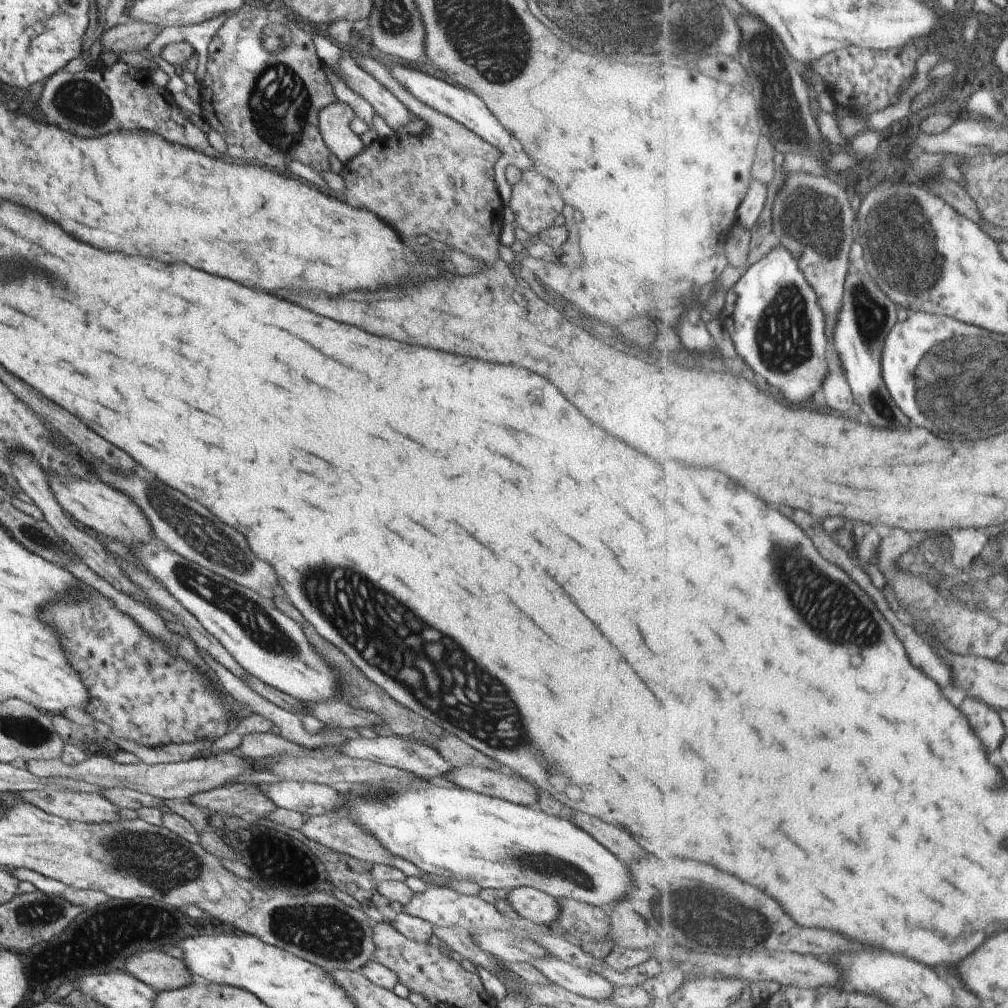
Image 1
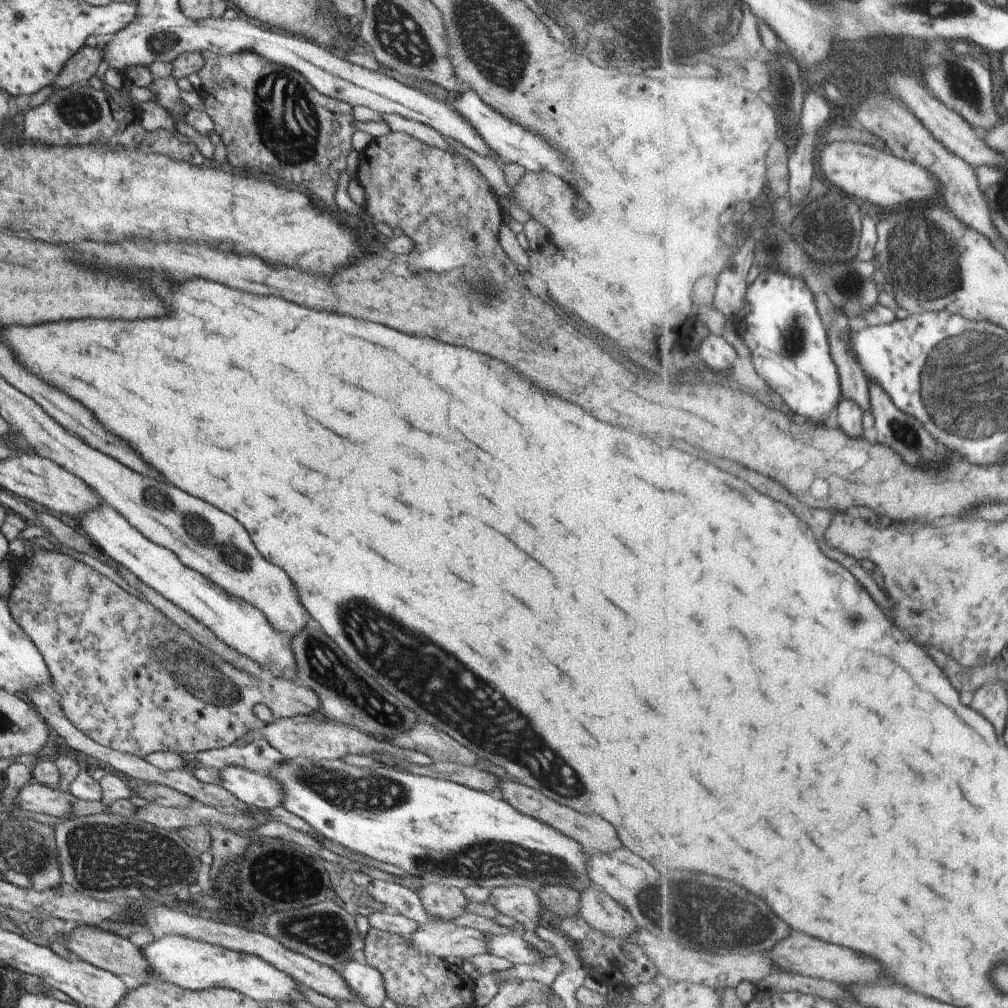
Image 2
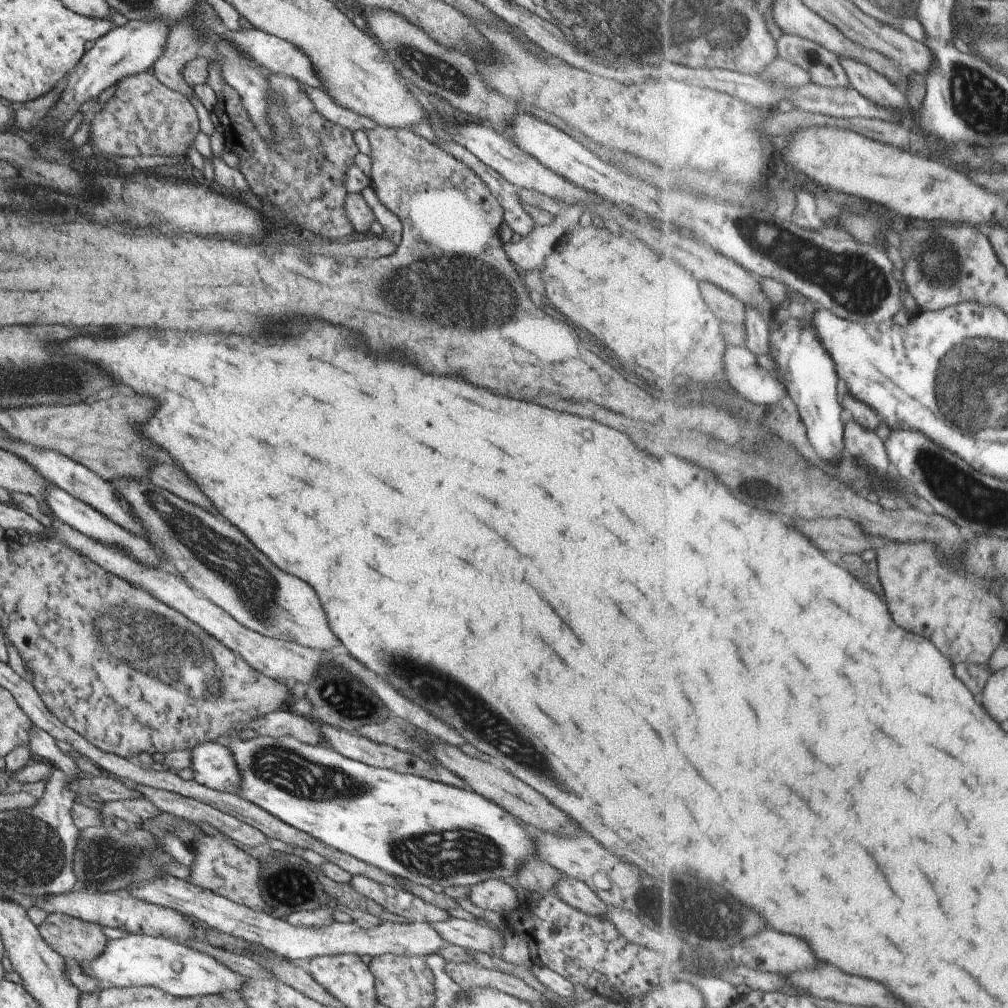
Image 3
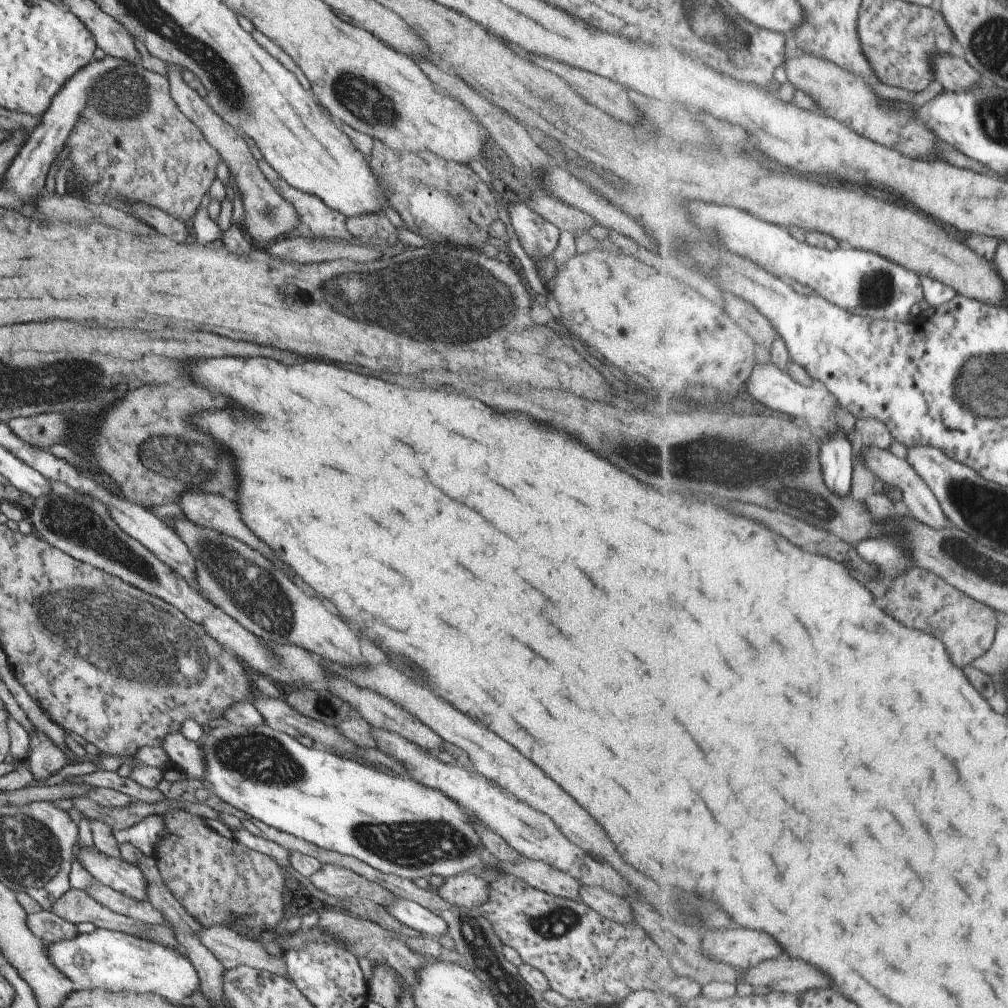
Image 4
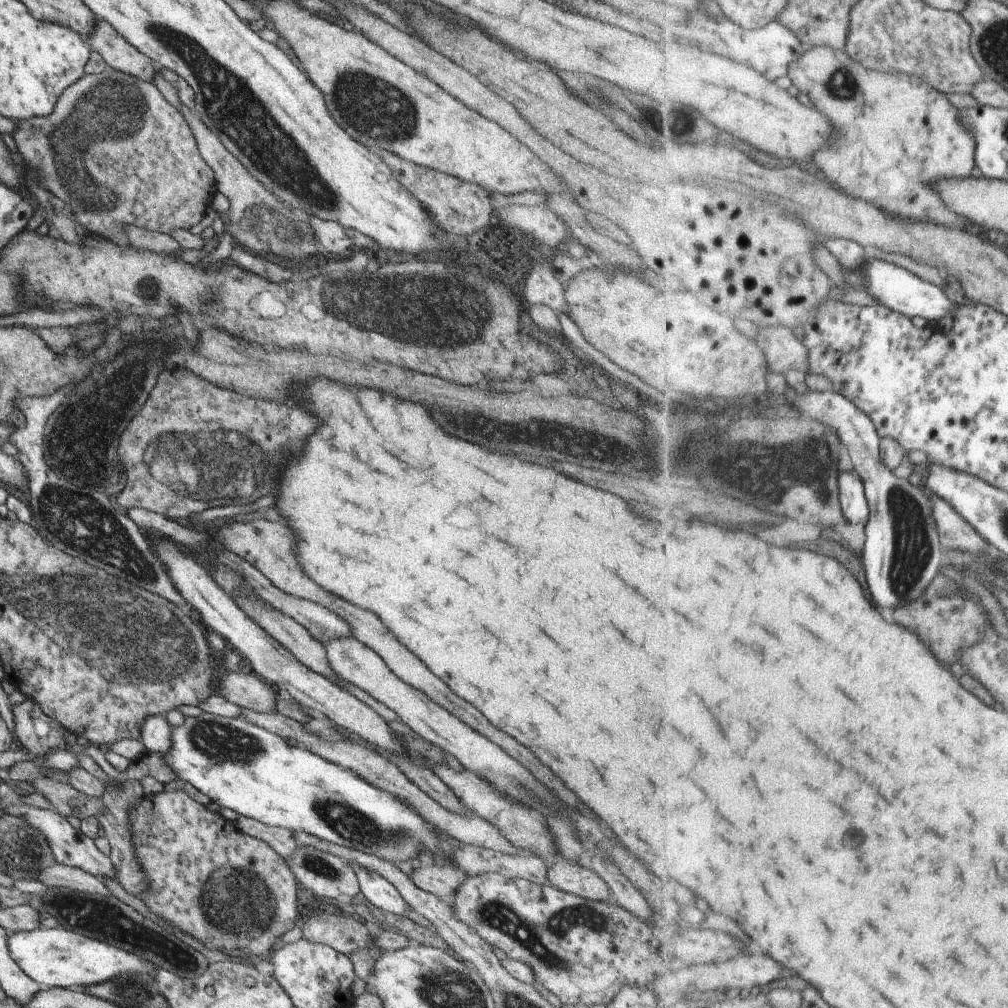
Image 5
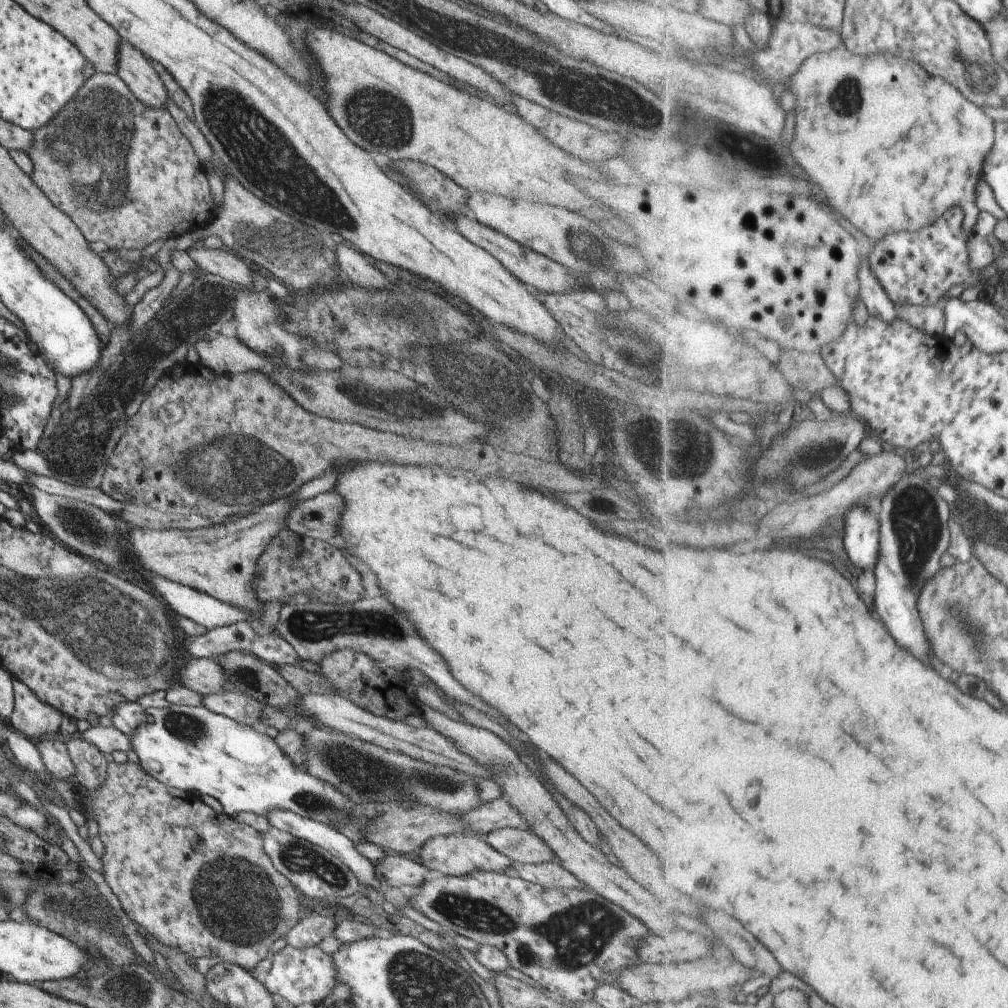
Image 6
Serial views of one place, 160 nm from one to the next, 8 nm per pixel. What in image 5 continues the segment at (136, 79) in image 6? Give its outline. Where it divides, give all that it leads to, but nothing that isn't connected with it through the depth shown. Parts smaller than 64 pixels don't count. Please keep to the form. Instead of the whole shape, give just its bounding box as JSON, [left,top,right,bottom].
[84,18,155,82]

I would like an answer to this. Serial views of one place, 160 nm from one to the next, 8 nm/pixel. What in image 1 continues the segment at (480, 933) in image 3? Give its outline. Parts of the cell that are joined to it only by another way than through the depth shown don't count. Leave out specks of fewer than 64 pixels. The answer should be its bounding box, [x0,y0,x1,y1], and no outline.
[531,959,617,1003]

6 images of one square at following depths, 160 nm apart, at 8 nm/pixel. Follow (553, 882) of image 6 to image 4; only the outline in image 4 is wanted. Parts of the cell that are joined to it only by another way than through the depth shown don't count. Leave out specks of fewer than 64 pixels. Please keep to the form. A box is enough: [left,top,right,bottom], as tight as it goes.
[579,885,635,925]

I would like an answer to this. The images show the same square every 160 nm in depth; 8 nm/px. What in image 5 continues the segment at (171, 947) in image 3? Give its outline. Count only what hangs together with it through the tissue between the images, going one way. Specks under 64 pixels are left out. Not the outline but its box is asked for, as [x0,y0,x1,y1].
[7,927,155,988]

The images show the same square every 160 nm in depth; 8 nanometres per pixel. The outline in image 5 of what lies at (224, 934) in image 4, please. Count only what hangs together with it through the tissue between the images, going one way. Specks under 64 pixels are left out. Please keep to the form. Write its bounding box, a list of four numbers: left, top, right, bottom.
[37,864,111,897]

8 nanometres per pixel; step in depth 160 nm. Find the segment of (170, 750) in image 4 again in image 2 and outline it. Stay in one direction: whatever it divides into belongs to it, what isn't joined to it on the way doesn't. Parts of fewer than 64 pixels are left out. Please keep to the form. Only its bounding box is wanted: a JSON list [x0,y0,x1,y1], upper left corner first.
[219,767,283,809]

